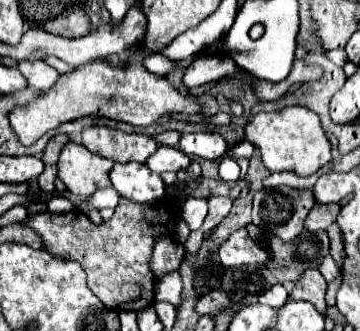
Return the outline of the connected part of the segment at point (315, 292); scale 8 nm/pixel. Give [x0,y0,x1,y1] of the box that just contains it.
[291,269,327,313]

